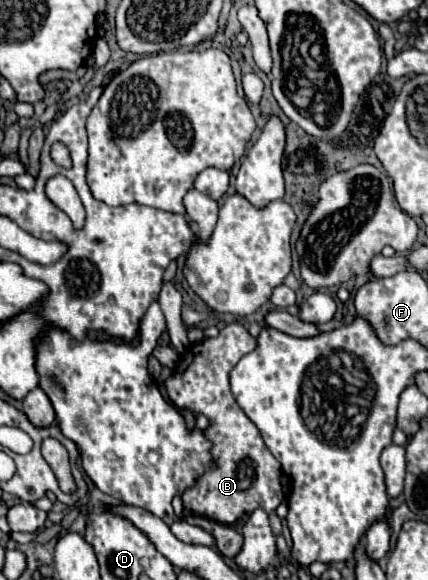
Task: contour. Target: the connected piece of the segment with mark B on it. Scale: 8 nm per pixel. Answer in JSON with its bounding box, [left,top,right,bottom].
[165,323,283,535]

